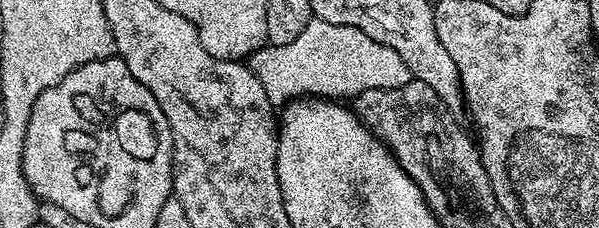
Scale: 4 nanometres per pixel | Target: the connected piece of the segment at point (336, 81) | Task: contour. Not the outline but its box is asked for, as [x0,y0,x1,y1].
[247,18,411,105]

